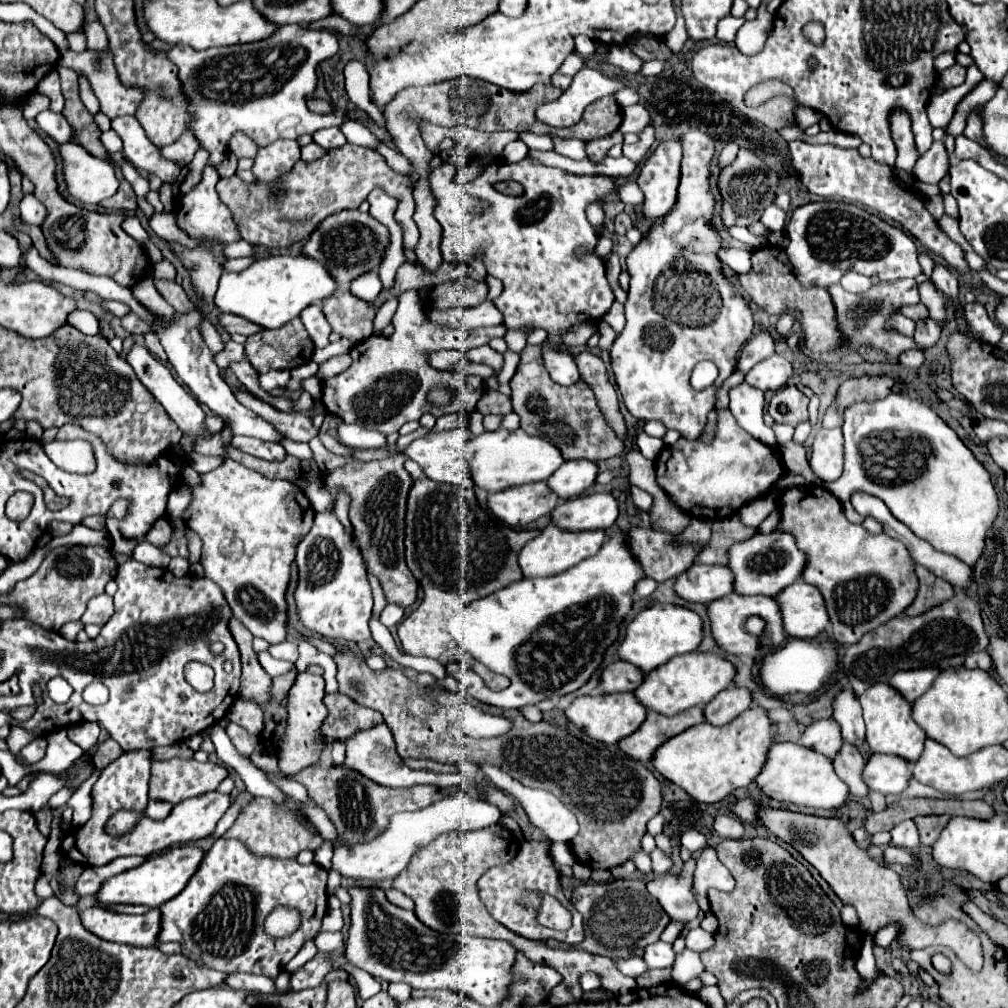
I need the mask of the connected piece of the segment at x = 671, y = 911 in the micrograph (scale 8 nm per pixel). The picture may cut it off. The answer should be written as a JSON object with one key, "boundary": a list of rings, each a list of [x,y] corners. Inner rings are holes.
{"boundary":[[[692,858],[684,863],[679,877],[661,876],[649,882],[649,894],[659,900],[663,910],[671,916],[671,920],[691,922],[699,914],[699,906],[689,890],[693,885],[693,872],[696,861]]]}

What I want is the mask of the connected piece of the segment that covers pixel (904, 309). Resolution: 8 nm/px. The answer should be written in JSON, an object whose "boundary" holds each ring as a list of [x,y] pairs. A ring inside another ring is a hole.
{"boundary":[[[915,304],[915,306],[901,306],[899,310],[897,310],[899,314],[903,314],[903,316],[907,316],[907,318],[911,318],[911,320],[923,320],[923,318],[927,318],[927,308],[923,306],[923,304]]]}

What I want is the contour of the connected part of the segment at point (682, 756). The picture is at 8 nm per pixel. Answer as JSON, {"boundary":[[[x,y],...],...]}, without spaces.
{"boundary":[[[751,706],[745,714],[737,716],[725,726],[713,726],[703,722],[685,730],[677,738],[671,738],[661,750],[657,750],[653,764],[671,782],[681,786],[697,802],[719,802],[733,790],[751,784],[763,770],[767,752],[773,744],[773,722],[767,710],[761,706]]]}

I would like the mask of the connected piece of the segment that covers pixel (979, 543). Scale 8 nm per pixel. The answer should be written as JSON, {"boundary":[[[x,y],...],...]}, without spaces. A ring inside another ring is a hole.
{"boundary":[[[889,394],[885,400],[859,402],[845,408],[845,472],[831,484],[831,492],[847,502],[857,490],[881,498],[891,514],[909,526],[909,530],[927,540],[935,550],[953,554],[965,564],[975,566],[985,548],[985,538],[999,514],[999,498],[989,472],[959,440],[959,436],[925,404],[911,400],[905,394]]]}

